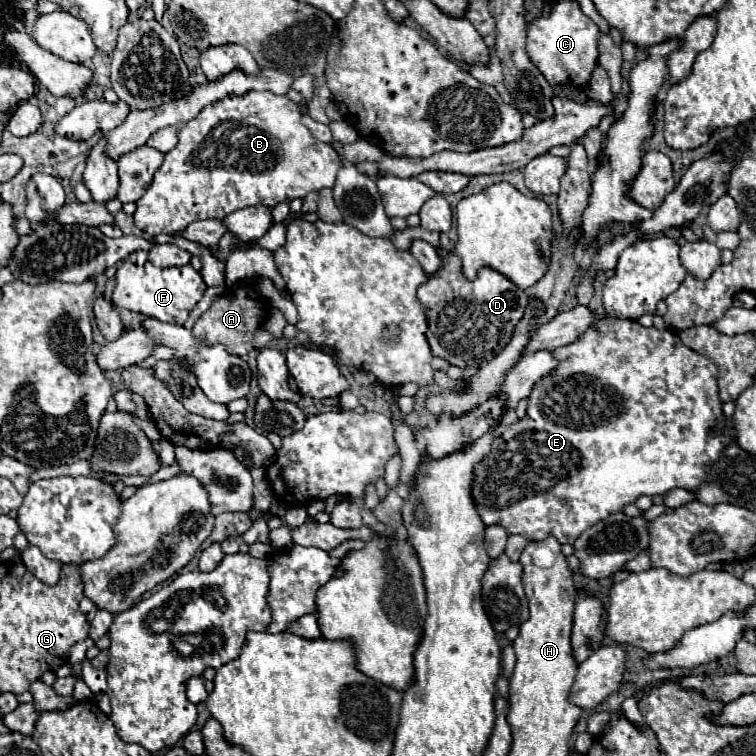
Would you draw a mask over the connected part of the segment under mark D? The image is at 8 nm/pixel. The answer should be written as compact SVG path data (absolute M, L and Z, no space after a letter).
M436 246L436 252L444 264L418 288L418 300L428 320L426 340L434 356L458 368L476 368L484 360L490 362L508 344L514 326L524 314L528 294L510 278L488 266L480 268L476 280L470 282L462 272L462 262L456 252L448 252L442 246Z

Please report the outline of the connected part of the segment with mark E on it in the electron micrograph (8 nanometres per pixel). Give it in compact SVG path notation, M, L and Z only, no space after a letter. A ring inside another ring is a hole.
M604 316L594 328L586 330L582 338L578 338L576 342L568 346L556 348L554 358L558 360L558 366L548 376L542 378L536 390L532 390L528 398L526 416L506 426L492 442L492 452L474 468L472 496L476 500L480 518L486 526L502 524L508 534L520 534L530 542L544 540L548 534L556 536L560 544L574 542L584 530L588 530L602 518L608 518L610 514L622 512L626 504L636 502L636 498L640 496L666 496L674 488L698 490L698 486L706 480L706 466L718 462L722 450L726 450L726 446L730 446L736 440L734 420L722 414L722 402L720 402L718 386L716 386L718 368L706 356L686 348L674 330L656 330L654 326L644 328L634 320Z

